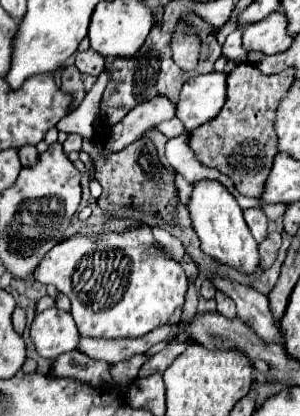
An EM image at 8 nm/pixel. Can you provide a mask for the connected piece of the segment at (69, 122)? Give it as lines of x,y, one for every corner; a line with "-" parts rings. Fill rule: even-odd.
104,70
97,78
97,83
91,87
83,103
69,111
59,123
57,129
65,133
79,133
81,137
93,139
93,123
99,117
99,101
102,99
103,92
110,80
110,73

